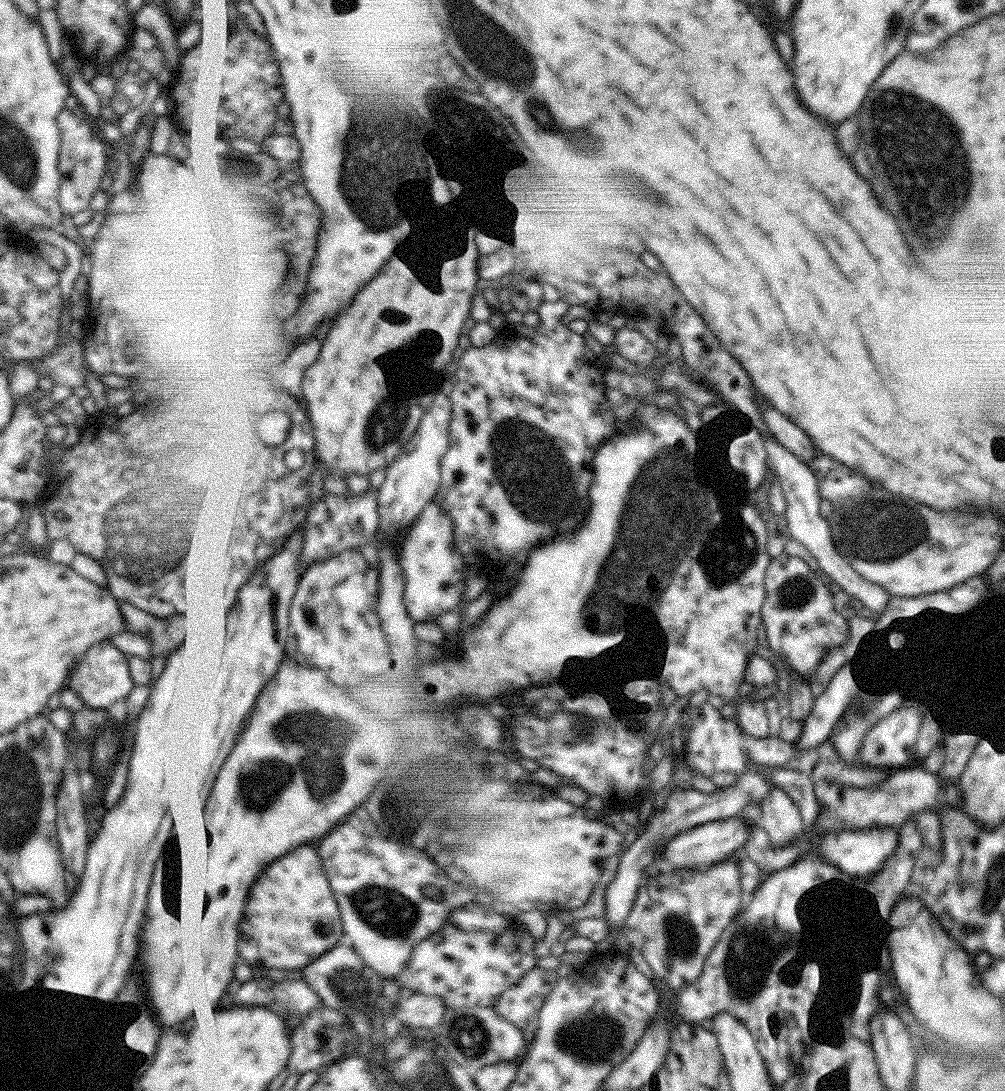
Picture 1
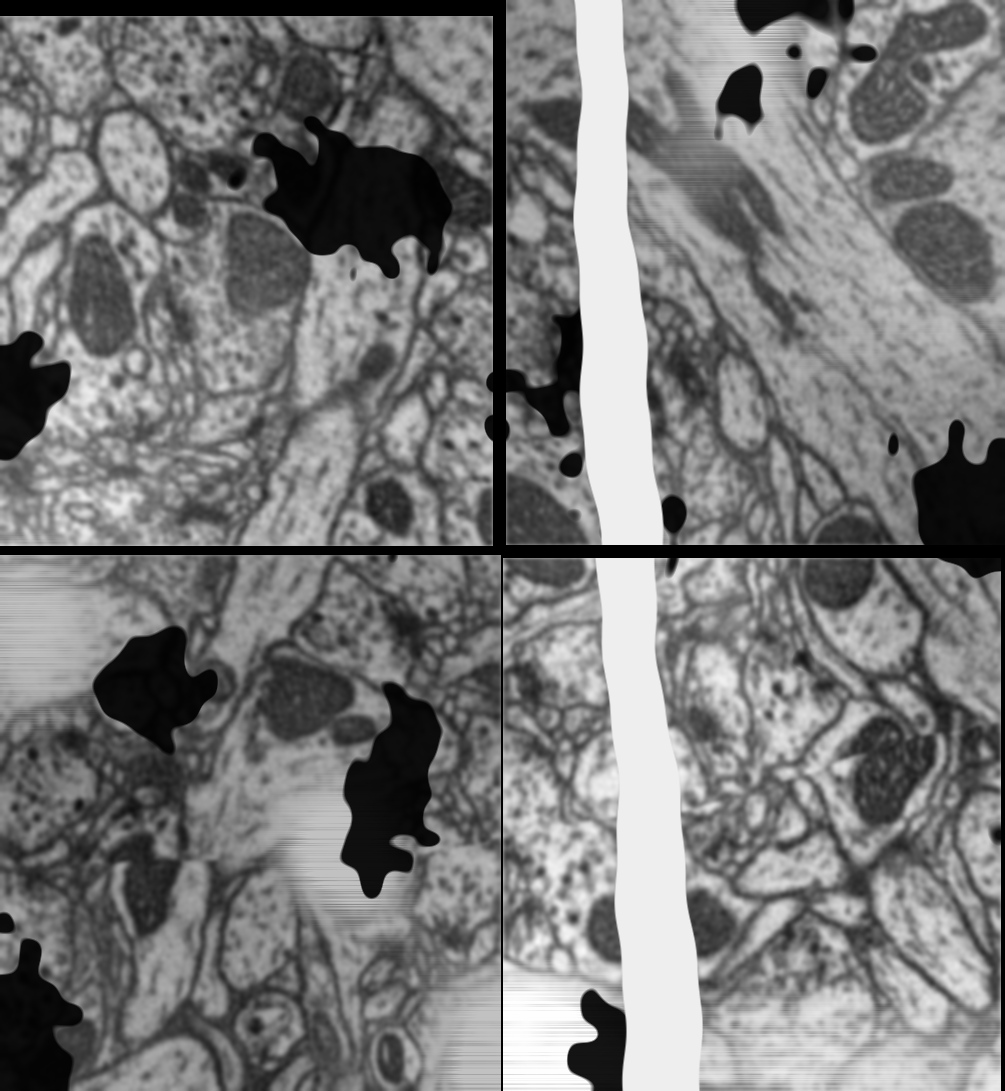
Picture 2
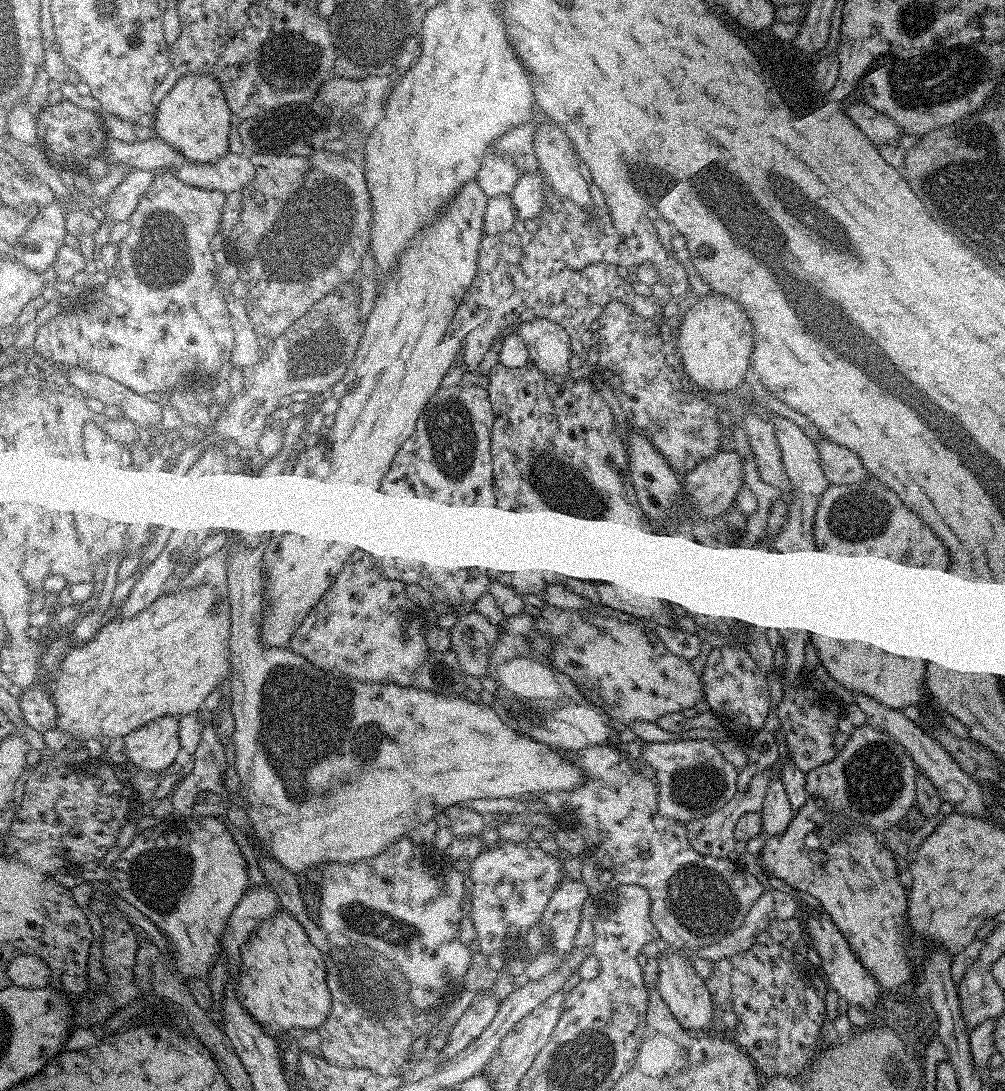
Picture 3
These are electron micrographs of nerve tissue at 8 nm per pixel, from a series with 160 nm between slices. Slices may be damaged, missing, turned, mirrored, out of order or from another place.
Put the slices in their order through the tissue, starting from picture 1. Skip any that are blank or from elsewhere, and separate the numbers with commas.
1, 2, 3

